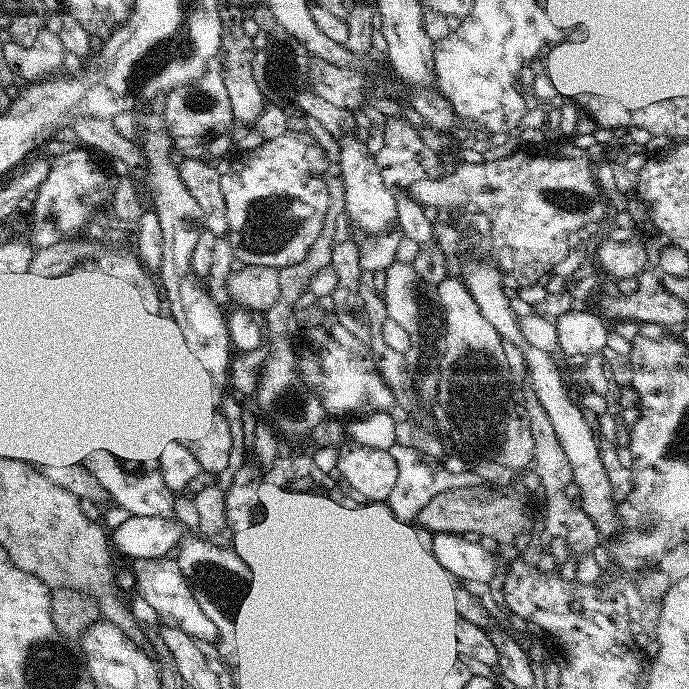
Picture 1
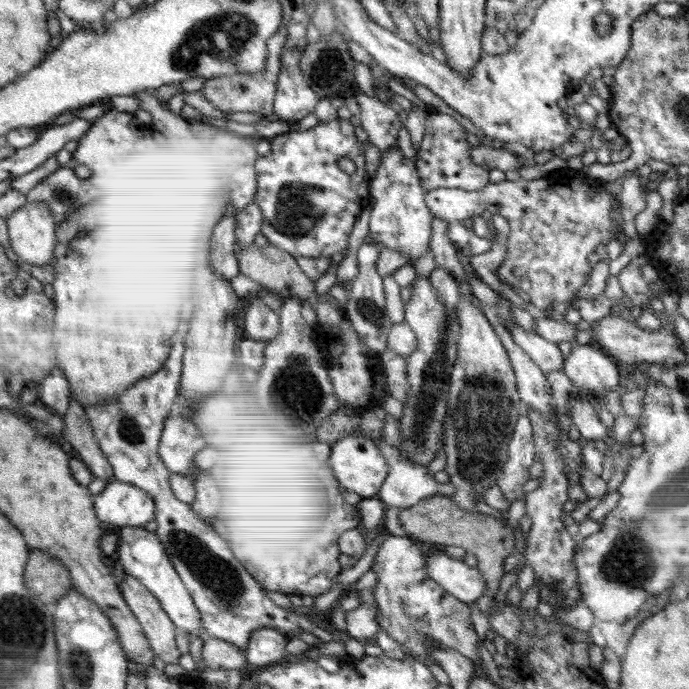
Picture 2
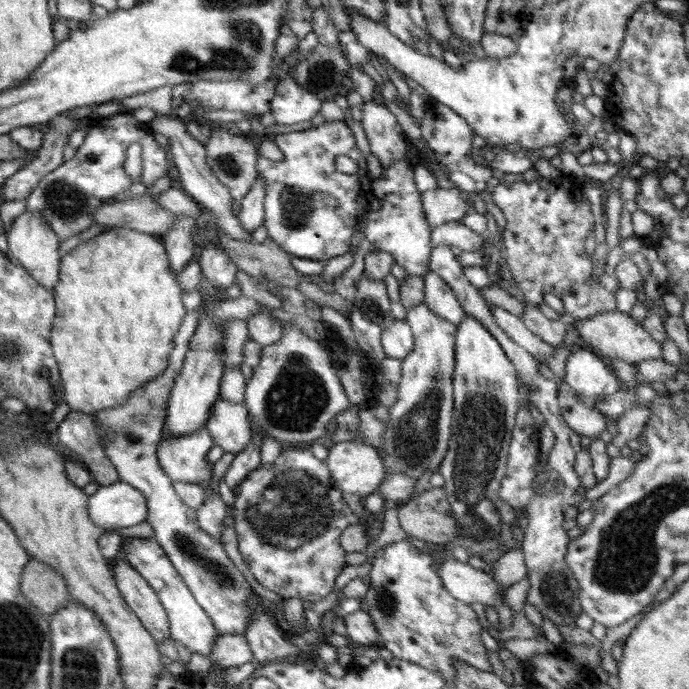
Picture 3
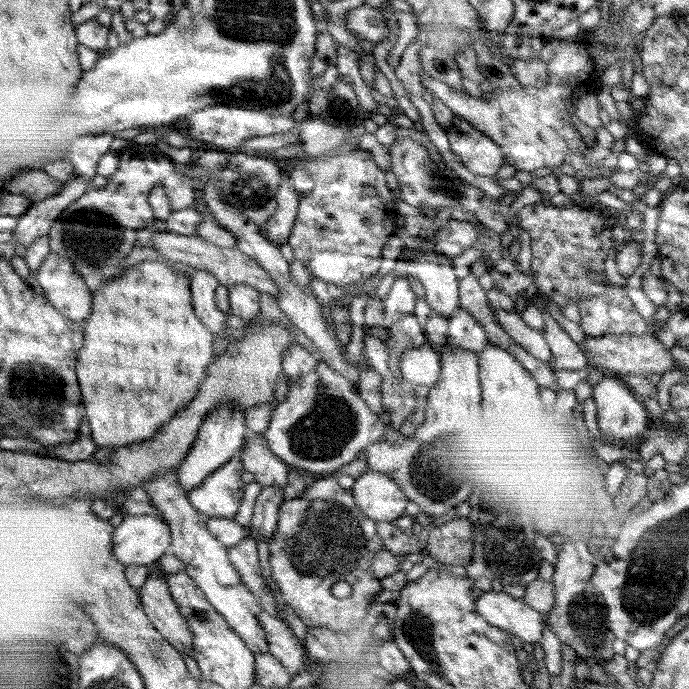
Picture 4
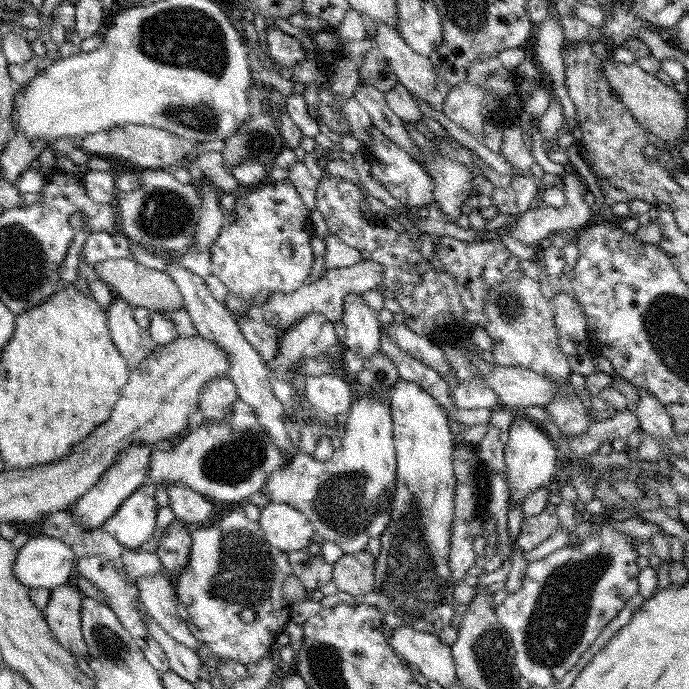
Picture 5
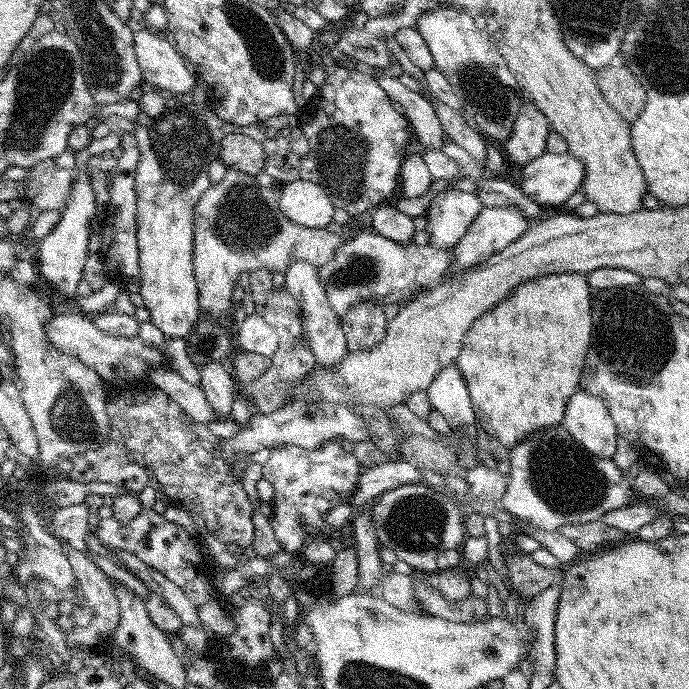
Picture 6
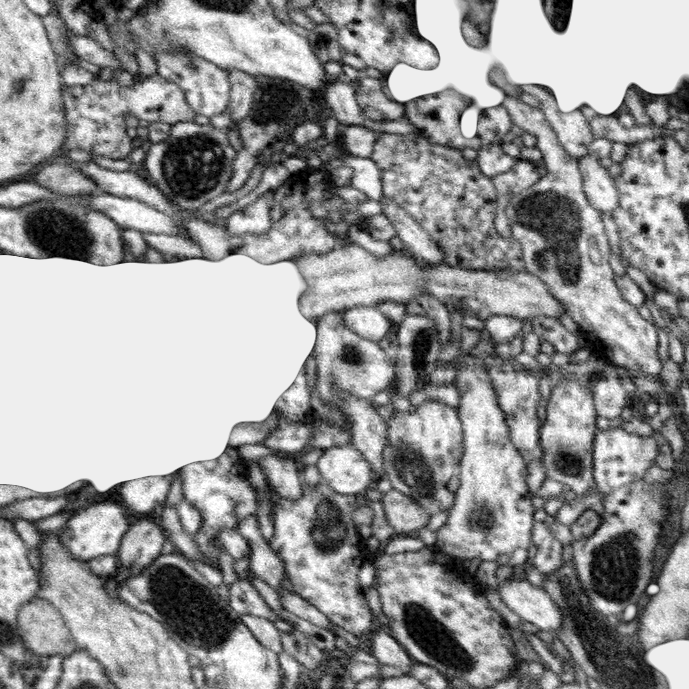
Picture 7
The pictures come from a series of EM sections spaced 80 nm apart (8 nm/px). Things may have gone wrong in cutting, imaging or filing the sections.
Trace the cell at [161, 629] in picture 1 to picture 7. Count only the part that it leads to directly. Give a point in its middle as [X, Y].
[143, 545]

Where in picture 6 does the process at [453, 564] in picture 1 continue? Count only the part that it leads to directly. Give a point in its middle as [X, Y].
[161, 65]

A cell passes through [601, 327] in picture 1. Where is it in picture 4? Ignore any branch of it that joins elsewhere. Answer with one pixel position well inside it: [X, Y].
[620, 413]

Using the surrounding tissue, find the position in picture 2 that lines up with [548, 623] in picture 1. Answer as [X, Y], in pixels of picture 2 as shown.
[519, 645]

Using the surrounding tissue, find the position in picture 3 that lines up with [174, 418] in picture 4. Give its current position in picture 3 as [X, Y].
[146, 389]

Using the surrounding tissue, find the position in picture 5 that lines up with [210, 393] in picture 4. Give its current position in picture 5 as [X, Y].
[125, 415]

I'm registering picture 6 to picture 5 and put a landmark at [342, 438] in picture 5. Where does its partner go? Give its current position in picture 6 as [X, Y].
[243, 291]

